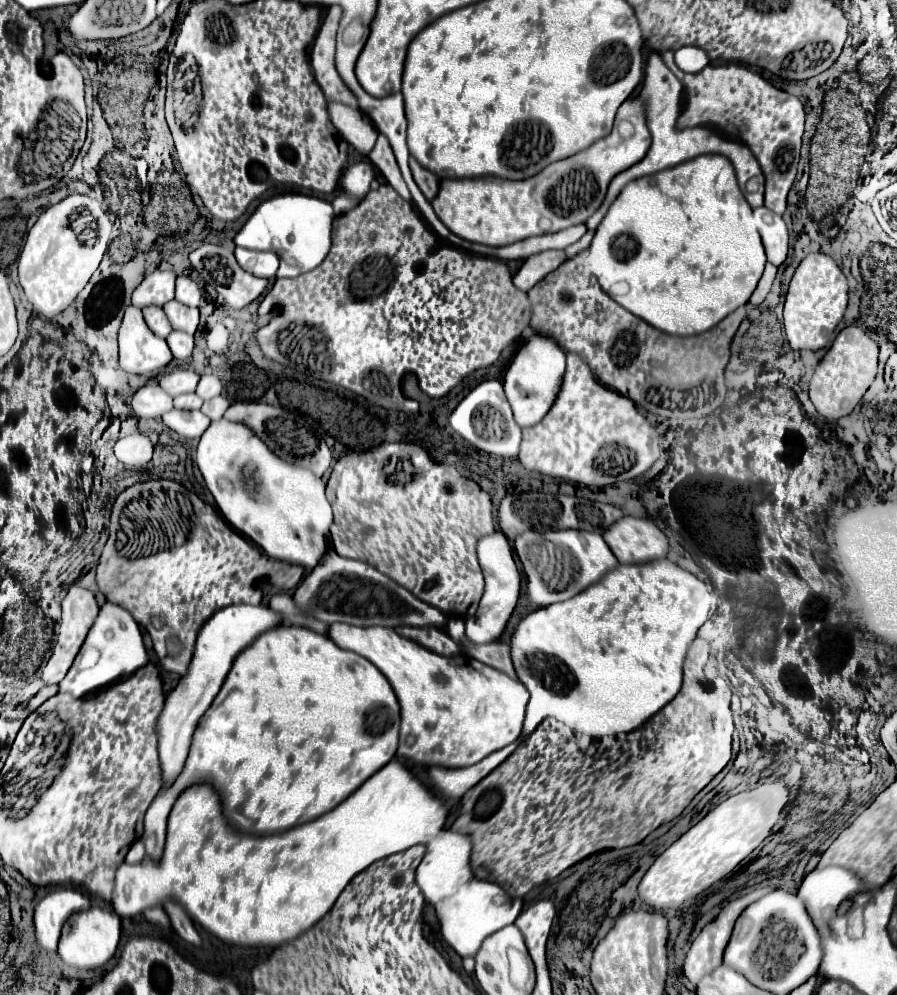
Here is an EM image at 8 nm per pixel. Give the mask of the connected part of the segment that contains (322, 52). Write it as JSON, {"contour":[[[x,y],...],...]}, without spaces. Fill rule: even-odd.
{"contour":[[[332,5],[322,21],[322,27],[318,31],[318,37],[312,47],[310,63],[314,69],[314,77],[318,85],[322,87],[326,99],[334,103],[342,103],[348,107],[356,107],[356,97],[348,91],[344,81],[340,79],[336,67],[334,67],[334,43],[336,43],[336,31],[338,23],[342,19],[342,9],[338,5]]]}

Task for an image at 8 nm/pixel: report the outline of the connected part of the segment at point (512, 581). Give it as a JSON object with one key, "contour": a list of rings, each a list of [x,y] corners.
{"contour":[[[500,531],[492,533],[490,537],[482,537],[478,541],[478,561],[480,561],[480,567],[484,573],[486,587],[484,587],[484,595],[480,599],[476,615],[466,621],[466,637],[474,645],[486,645],[486,643],[498,641],[498,637],[502,635],[502,631],[516,607],[516,601],[520,597],[520,573],[516,569],[514,557],[512,557],[510,543],[508,543],[506,535]]]}

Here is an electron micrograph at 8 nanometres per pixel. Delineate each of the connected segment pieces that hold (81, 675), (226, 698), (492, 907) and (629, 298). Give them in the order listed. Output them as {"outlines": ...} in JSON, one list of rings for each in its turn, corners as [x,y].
{"outlines":[[[[106,603],[100,607],[100,613],[96,617],[96,623],[92,625],[92,631],[88,633],[78,657],[74,659],[74,665],[70,667],[68,675],[58,685],[60,691],[70,693],[72,697],[82,697],[94,689],[102,689],[110,683],[114,683],[120,677],[134,675],[138,669],[146,667],[150,661],[148,651],[144,647],[142,631],[134,617],[120,605]]],[[[280,625],[276,627],[276,631],[266,631],[260,639],[256,639],[256,643],[252,643],[252,647],[248,647],[248,651],[242,651],[236,657],[236,663],[232,665],[232,671],[228,673],[228,679],[224,681],[220,693],[216,695],[216,699],[212,701],[212,707],[202,715],[198,729],[194,731],[192,737],[192,745],[190,745],[190,753],[186,757],[186,763],[180,771],[180,775],[174,779],[174,783],[168,783],[166,787],[162,787],[154,801],[150,803],[148,811],[146,811],[146,819],[144,819],[144,835],[142,841],[146,845],[146,853],[154,859],[158,859],[162,855],[162,847],[166,841],[166,833],[164,833],[164,825],[168,819],[168,813],[172,809],[172,805],[176,803],[180,791],[186,791],[192,785],[200,785],[206,783],[210,785],[222,801],[222,813],[228,819],[228,823],[232,827],[236,827],[238,831],[243,831],[251,835],[268,835],[286,831],[290,827],[308,823],[318,819],[320,815],[332,811],[334,807],[338,807],[344,799],[348,799],[370,775],[374,775],[380,767],[384,767],[396,753],[398,747],[398,727],[400,727],[400,707],[398,707],[398,699],[388,683],[388,679],[368,661],[362,659],[360,655],[352,653],[352,651],[344,651],[340,649],[336,643],[332,643],[332,639],[328,635],[316,633],[308,627],[298,627],[298,625]]],[[[424,855],[416,871],[416,883],[426,901],[434,905],[444,939],[460,957],[474,957],[488,935],[514,923],[523,909],[523,901],[510,899],[500,885],[476,879],[468,859],[440,863],[440,859],[432,859],[432,855]]],[[[702,155],[688,163],[630,181],[596,229],[588,249],[592,275],[626,311],[668,335],[688,337],[716,327],[754,293],[766,255],[732,163],[722,155]]]]}

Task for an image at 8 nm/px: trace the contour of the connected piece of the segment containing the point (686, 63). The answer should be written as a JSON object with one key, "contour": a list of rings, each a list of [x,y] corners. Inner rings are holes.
{"contour":[[[682,47],[682,49],[678,49],[674,53],[674,61],[684,73],[698,73],[710,63],[708,55],[700,47]]]}

